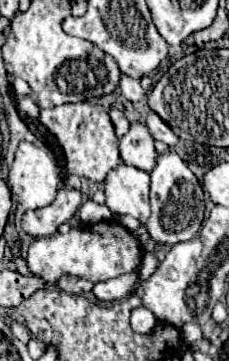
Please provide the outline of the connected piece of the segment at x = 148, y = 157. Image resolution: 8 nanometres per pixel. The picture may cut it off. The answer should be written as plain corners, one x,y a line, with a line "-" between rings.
138,121
130,123
130,131
120,139
120,157
126,165
138,167
142,171
150,173
154,169
158,153
146,125
140,125

